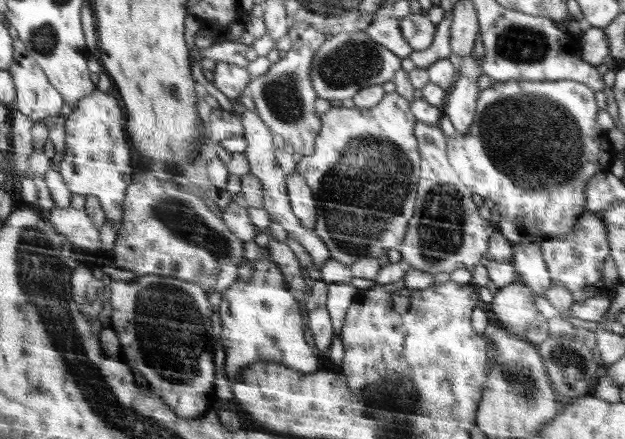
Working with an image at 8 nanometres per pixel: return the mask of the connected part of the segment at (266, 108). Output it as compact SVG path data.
M295 23L286 35L291 40L291 49L285 57L272 64L263 76L252 77L246 85L247 93L253 97L256 113L273 133L281 135L287 145L302 156L314 153L317 137L321 133L321 120L315 111L315 87L312 83L312 62L316 51L326 43L327 35L305 23Z

